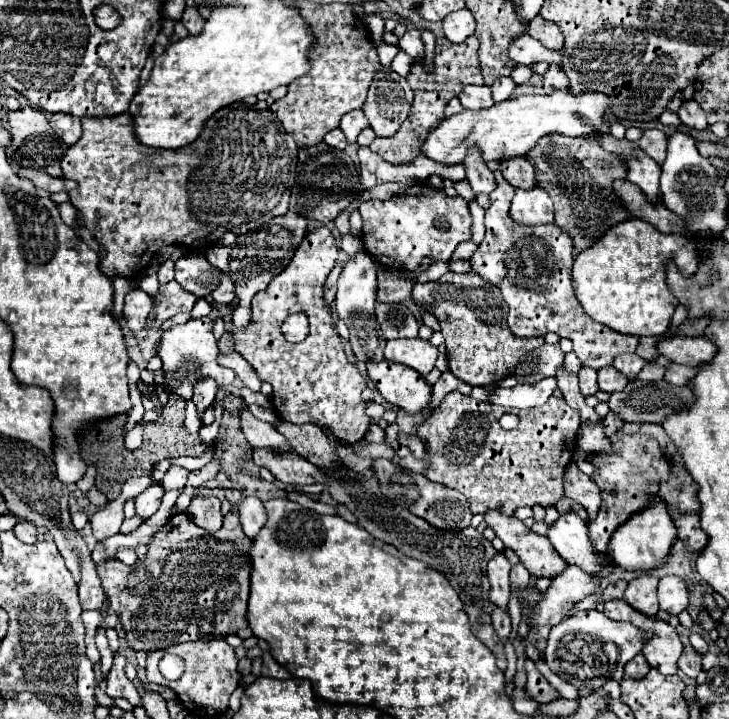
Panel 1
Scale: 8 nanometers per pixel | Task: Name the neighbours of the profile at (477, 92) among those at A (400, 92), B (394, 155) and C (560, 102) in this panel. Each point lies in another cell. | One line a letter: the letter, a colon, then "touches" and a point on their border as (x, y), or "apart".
A: apart
B: touches (467, 85)
C: touches (480, 108)

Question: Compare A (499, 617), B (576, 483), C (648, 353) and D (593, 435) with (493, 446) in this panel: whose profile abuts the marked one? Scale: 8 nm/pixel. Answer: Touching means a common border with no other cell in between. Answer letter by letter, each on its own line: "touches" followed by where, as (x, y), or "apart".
A: apart
B: touches (561, 477)
C: apart
D: touches (576, 437)

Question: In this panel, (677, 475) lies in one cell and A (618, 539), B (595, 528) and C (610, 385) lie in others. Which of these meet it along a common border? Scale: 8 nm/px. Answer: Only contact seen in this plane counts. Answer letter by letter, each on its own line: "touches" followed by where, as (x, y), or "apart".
A: touches (663, 502)
B: touches (663, 478)
C: apart

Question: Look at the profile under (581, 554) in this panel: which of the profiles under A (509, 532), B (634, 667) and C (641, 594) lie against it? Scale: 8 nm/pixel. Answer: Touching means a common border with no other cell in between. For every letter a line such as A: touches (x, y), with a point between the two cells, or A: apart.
A: touches (556, 550)
B: apart
C: apart

